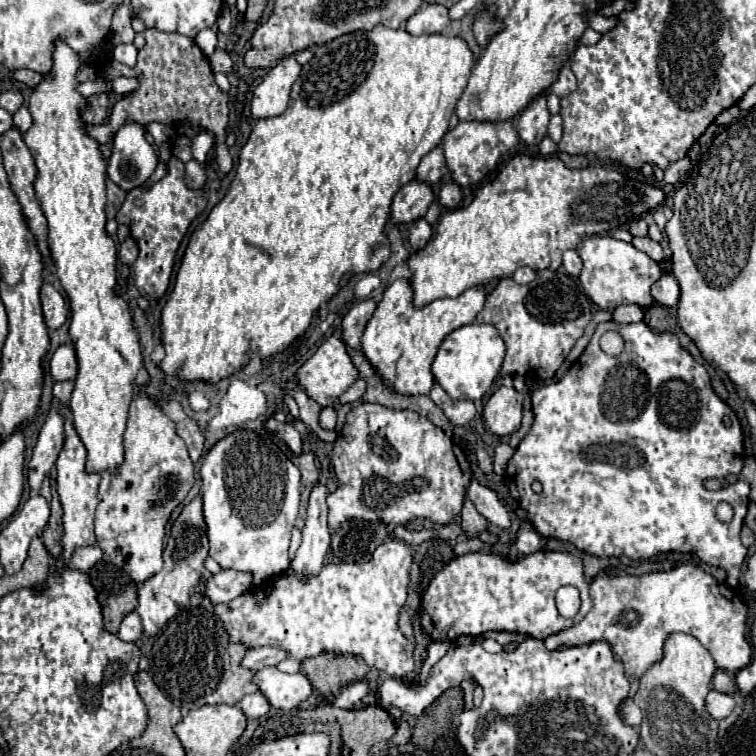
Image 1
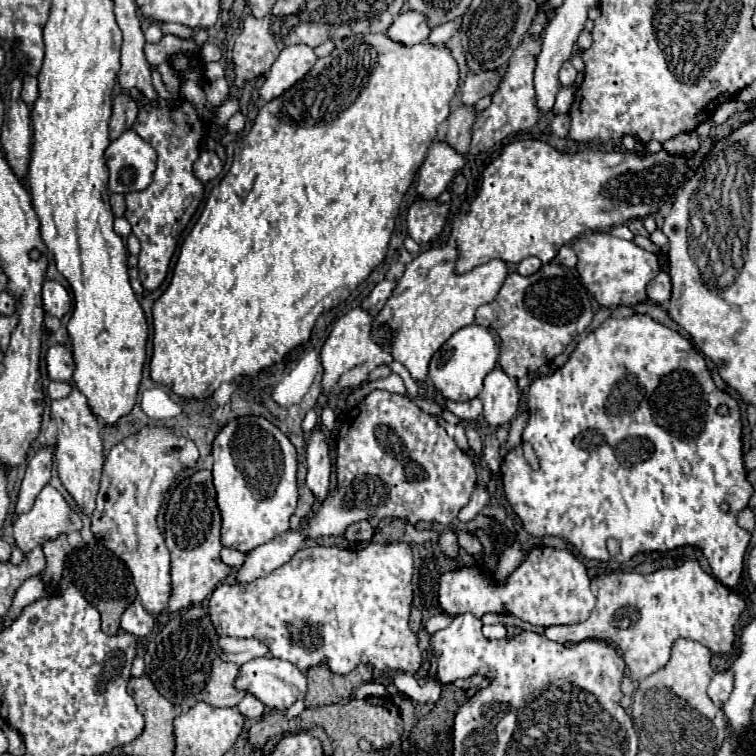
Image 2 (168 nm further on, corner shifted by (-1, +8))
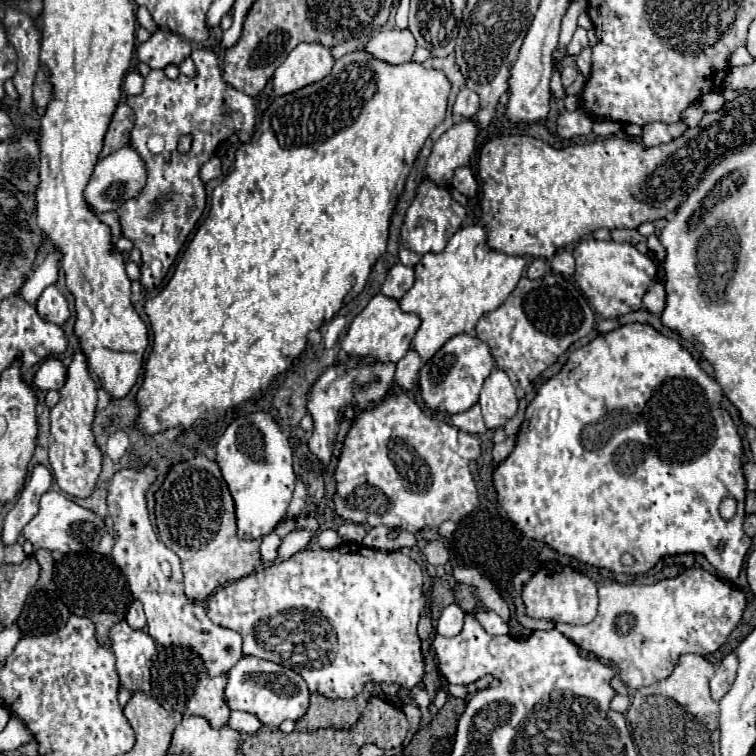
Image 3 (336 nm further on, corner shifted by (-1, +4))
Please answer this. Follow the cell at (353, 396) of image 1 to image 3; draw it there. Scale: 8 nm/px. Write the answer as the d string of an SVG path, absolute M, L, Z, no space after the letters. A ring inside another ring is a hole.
M409 350L407 356L397 362L397 374L395 374L397 386L401 386L403 390L411 390L415 386L421 366L423 366L421 356L415 350Z

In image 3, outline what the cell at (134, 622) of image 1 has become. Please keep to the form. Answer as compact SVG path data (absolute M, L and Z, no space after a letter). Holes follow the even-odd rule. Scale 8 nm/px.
M135 600L135 602L131 604L131 608L127 610L125 620L131 624L131 628L139 628L139 630L145 628L147 620L145 620L145 612L143 612L143 604L141 604L139 600Z

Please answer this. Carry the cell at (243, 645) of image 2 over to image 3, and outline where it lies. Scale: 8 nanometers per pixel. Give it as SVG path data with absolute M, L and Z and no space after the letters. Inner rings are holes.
M131 468L119 470L109 482L107 506L113 518L113 530L117 534L117 542L113 548L113 562L121 568L131 594L143 602L147 616L149 636L167 648L187 648L195 652L209 676L227 674L243 656L241 652L241 636L235 630L221 628L207 616L203 604L193 604L183 592L183 572L181 562L175 552L171 552L161 540L157 540L149 514L145 492L149 484L155 480L153 468L143 468L135 472Z

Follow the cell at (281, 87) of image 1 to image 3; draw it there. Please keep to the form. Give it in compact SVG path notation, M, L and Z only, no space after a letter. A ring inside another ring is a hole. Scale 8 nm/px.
M299 44L273 74L277 96L291 94L313 82L323 80L335 64L329 48L321 44Z

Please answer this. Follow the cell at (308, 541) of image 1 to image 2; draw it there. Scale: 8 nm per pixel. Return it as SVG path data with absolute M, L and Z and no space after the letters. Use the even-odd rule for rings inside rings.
M313 430L307 440L307 486L321 502L329 492L329 476L331 476L331 458L329 448L325 444L325 436L321 430Z

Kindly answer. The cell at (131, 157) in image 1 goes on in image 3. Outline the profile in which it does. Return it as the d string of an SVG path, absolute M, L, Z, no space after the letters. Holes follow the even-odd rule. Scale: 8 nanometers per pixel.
M125 146L119 152L113 152L111 156L103 158L95 164L95 170L89 178L89 184L83 192L83 196L85 196L85 202L91 212L103 214L109 210L117 210L121 204L135 198L139 194L139 188L143 188L145 180L147 180L147 168L141 160L141 156L131 146Z

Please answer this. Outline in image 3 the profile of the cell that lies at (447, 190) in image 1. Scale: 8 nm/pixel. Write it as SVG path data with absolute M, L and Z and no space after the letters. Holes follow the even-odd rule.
M461 166L455 170L455 176L453 176L453 188L459 190L461 194L473 198L477 196L477 190L479 190L479 184L471 172L469 166Z

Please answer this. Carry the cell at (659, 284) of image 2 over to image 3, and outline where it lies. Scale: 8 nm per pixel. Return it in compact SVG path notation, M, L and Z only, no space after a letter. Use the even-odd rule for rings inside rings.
M655 282L655 284L647 290L647 294L643 296L643 306L645 306L645 310L649 310L651 314L661 314L663 308L665 308L665 302L667 302L665 298L667 298L667 296L665 296L663 284Z

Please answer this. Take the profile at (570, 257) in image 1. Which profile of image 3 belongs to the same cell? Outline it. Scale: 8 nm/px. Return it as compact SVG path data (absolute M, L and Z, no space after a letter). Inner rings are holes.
M559 250L553 260L551 260L551 268L553 272L557 274L563 274L563 276L571 276L575 272L575 260L573 260L573 254L571 250Z

